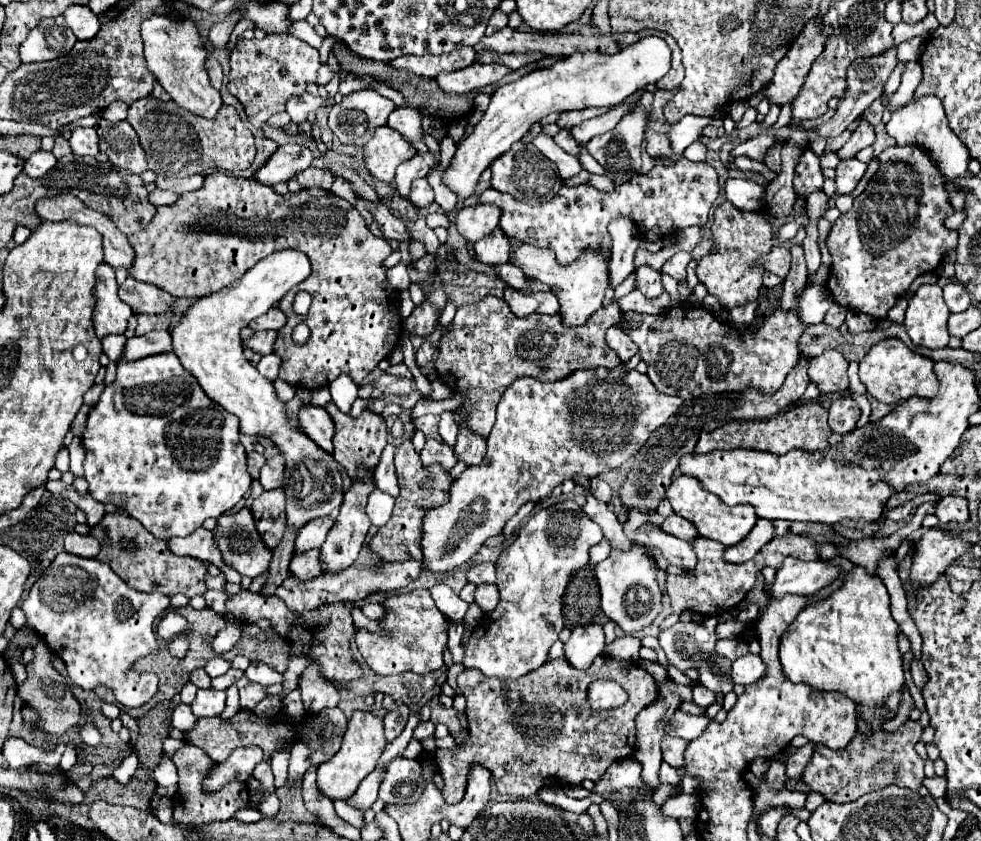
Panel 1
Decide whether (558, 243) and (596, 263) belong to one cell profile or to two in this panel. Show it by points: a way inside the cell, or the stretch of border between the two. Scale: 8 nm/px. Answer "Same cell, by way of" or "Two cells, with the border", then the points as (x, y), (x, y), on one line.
Two cells, with the border (531, 245), (550, 249), (555, 254), (556, 260), (564, 266), (579, 259), (580, 254), (584, 250), (600, 250), (609, 259)

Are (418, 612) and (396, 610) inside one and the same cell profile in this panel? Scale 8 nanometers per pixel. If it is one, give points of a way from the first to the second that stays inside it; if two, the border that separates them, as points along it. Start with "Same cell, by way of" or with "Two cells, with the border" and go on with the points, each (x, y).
Same cell, by way of (407, 612)

